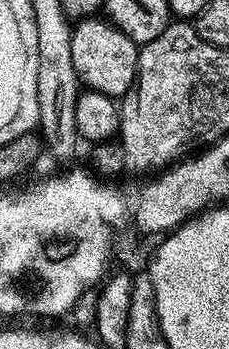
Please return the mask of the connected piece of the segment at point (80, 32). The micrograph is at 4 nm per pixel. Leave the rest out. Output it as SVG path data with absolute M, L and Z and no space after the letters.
M88 17L73 27L71 61L75 61L78 80L88 90L104 95L123 97L137 80L137 53L139 47L112 23L101 17Z

